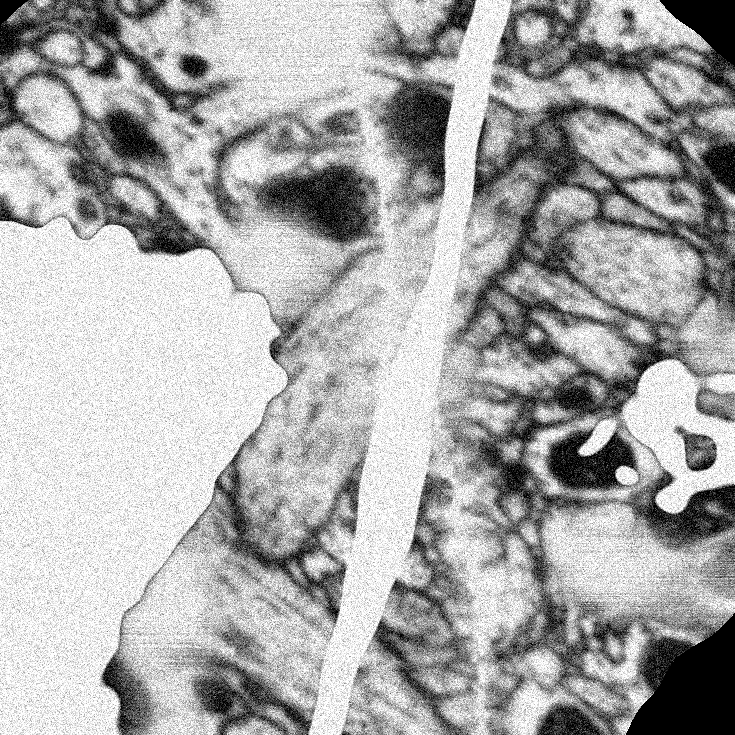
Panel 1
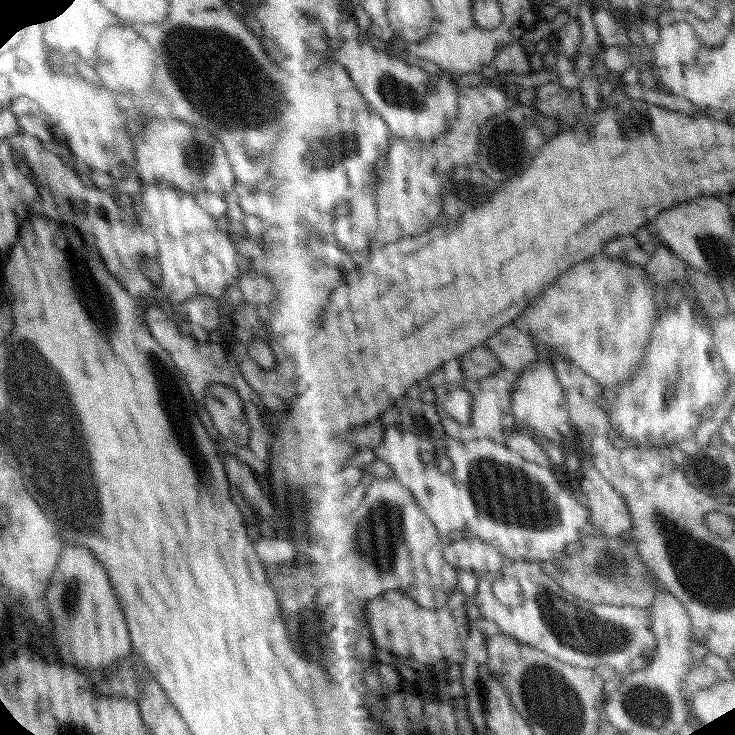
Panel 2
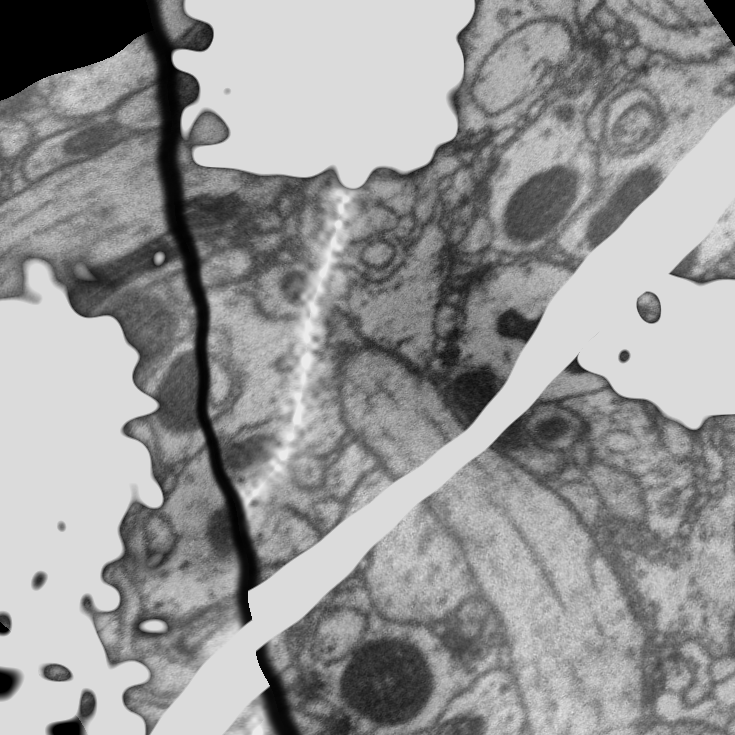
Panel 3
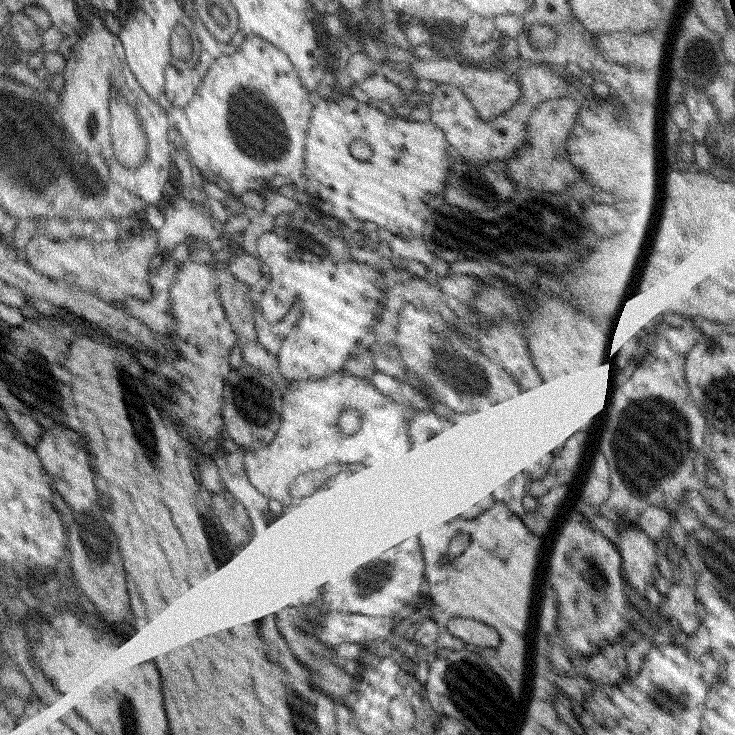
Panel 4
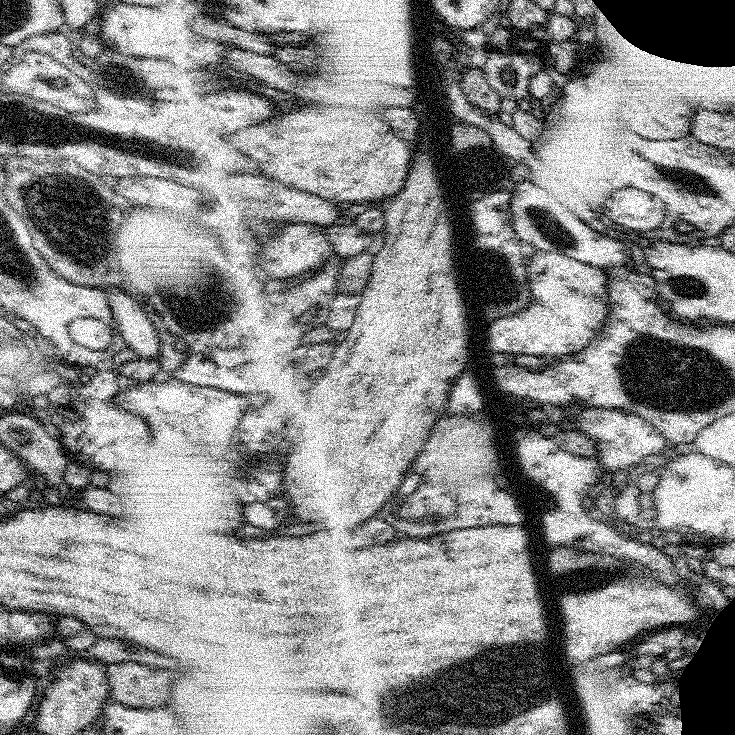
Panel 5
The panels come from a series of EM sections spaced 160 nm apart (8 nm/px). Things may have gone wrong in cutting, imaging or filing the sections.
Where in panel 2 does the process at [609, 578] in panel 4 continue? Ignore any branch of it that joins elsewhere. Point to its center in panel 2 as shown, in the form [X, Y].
[610, 515]

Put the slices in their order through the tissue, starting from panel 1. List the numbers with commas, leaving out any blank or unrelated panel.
1, 5, 2, 3, 4

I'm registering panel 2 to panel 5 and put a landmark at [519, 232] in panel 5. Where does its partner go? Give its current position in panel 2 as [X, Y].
[417, 139]

